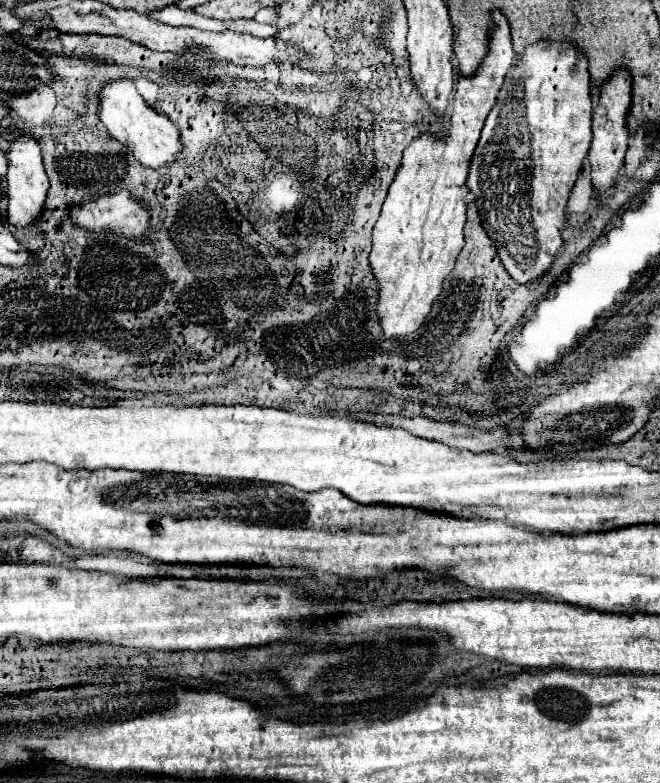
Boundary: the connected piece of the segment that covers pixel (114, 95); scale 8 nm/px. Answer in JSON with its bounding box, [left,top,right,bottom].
[97,77,181,169]

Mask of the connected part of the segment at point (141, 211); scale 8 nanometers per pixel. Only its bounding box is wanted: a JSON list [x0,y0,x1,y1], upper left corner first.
[71,191,149,239]

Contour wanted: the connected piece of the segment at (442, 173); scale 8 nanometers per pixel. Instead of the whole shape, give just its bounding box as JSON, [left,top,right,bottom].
[369,11,515,339]

